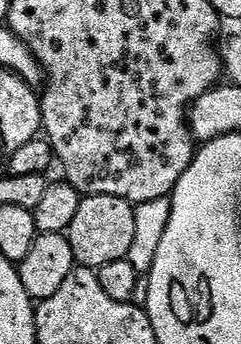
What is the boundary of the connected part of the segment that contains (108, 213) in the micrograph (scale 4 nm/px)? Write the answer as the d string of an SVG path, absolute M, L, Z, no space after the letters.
M91 194L83 197L80 208L76 208L76 217L72 219L65 235L72 244L75 263L97 272L104 264L112 264L112 260L128 258L128 248L132 248L132 239L136 237L134 206L116 196Z

